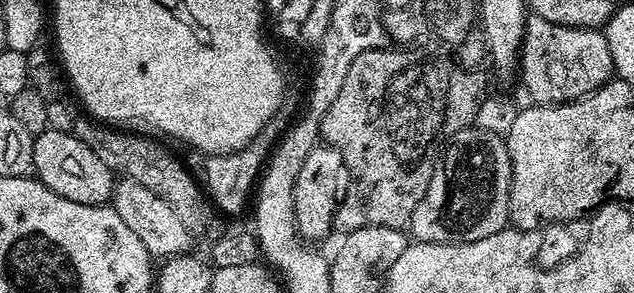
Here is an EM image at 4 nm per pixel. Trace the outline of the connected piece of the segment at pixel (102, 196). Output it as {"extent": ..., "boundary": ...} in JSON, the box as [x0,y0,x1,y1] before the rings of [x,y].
{"extent":[34,128,116,205],"boundary":[[[46,128],[34,138],[34,173],[56,195],[72,199],[72,203],[105,205],[113,198],[116,184],[114,170],[106,166],[106,157],[85,145],[73,132]]]}

